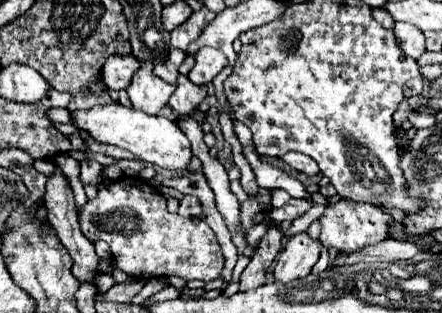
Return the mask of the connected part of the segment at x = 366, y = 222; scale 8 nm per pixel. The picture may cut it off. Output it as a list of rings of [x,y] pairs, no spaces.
[[[342,198],[336,204],[328,204],[324,214],[320,216],[320,224],[322,224],[320,242],[326,248],[336,248],[338,252],[360,250],[360,248],[364,248],[368,244],[378,244],[378,242],[386,240],[390,222],[392,222],[392,216],[382,212],[380,208],[376,208],[372,204],[358,204],[358,202]]]

